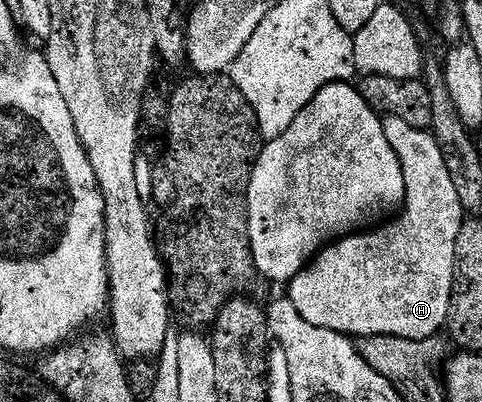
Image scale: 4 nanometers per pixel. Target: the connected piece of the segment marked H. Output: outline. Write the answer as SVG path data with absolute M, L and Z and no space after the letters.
M397 117L384 118L383 128L385 137L389 137L389 145L393 145L393 153L397 153L401 161L401 173L405 173L403 206L401 214L395 217L400 219L392 218L391 227L379 225L366 233L336 239L324 247L301 273L291 278L289 298L297 313L301 313L301 317L305 317L309 325L333 329L348 337L392 335L434 339L447 326L455 272L457 233L461 233L465 212L461 197L457 197L457 188L449 178L445 157L441 157L441 149L430 130L413 129L413 125L408 125Z

